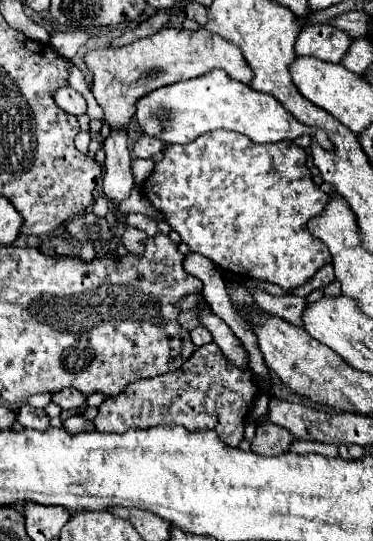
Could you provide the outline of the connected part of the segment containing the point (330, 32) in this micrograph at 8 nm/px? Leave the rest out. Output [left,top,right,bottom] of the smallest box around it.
[296,25,352,63]

